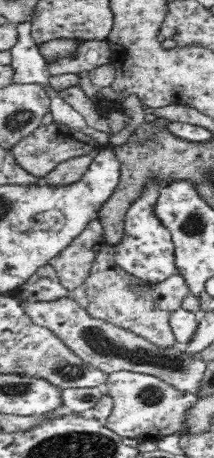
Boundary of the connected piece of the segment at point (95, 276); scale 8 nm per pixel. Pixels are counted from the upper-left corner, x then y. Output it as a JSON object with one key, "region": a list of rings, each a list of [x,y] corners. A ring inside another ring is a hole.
{"region":[[[104,242],[94,252],[89,277],[79,288],[71,290],[71,298],[91,316],[105,319],[115,326],[131,330],[159,347],[175,345],[176,338],[171,327],[172,313],[157,308],[148,282],[139,280],[117,265],[114,246]]]}

